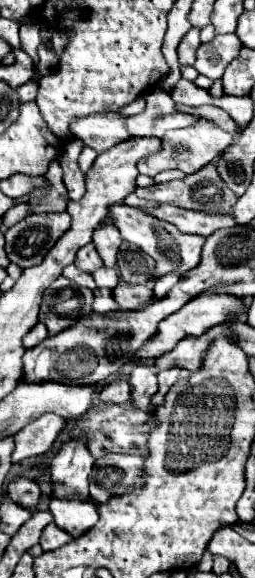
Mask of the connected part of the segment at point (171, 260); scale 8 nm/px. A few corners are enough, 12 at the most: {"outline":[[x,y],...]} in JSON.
{"outline":[[114,205],[122,239],[156,261],[158,279],[200,263],[204,237]]}

